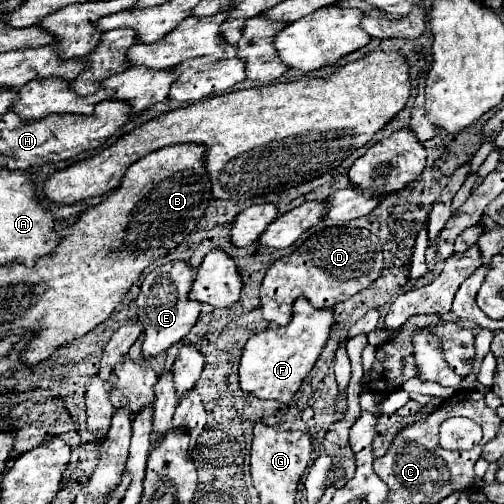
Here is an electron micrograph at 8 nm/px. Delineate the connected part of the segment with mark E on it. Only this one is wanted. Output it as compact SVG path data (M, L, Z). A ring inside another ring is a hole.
M170 261L162 267L156 267L152 273L148 273L142 281L140 295L136 299L138 305L138 319L144 325L144 343L142 343L142 355L146 359L152 359L164 351L168 351L172 345L180 343L200 315L200 303L188 299L190 285L194 281L192 277L194 269L184 261Z

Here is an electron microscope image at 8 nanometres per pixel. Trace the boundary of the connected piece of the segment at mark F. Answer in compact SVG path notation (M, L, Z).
M304 297L296 299L292 321L286 327L278 329L264 329L254 333L240 359L240 385L246 393L252 393L258 399L274 399L280 403L288 403L296 391L300 389L302 381L306 379L308 371L318 361L330 329L334 325L334 311L332 309L316 309L304 301Z

